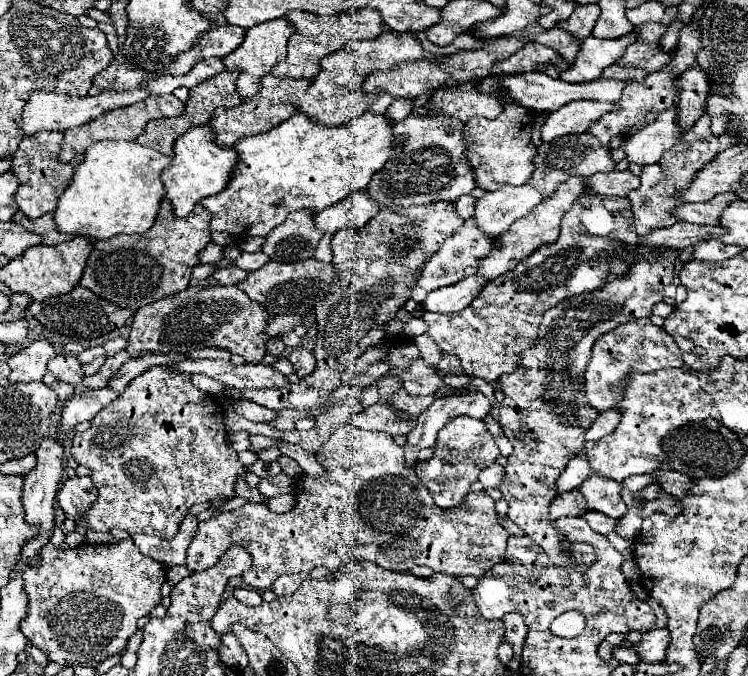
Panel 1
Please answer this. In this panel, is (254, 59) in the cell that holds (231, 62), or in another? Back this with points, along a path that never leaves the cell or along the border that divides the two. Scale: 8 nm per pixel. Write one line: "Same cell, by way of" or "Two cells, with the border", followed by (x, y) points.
Same cell, by way of (241, 53)

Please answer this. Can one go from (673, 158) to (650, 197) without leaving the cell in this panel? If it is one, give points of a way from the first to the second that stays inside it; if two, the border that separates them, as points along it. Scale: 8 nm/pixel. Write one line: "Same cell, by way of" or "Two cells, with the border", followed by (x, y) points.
Same cell, by way of (657, 190)

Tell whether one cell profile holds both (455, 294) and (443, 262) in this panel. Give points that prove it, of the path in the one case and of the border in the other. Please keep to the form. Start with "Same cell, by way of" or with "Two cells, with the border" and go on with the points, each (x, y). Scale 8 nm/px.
Two cells, with the border (421, 307), (428, 293), (436, 289), (455, 285), (466, 277), (476, 274)

